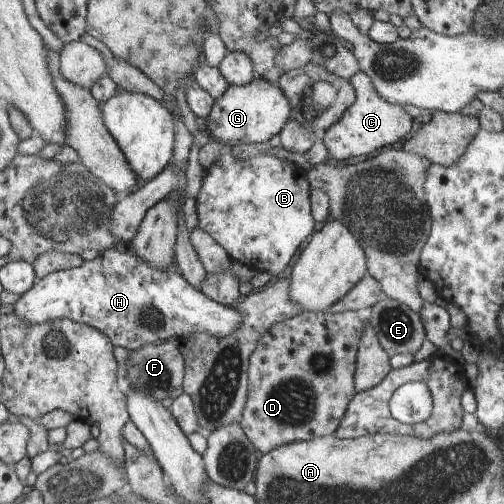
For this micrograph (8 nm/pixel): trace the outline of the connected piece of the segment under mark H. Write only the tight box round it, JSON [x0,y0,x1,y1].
[13,246,244,352]

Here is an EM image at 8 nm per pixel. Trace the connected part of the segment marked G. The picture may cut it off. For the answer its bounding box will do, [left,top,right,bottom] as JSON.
[206,76,293,147]

